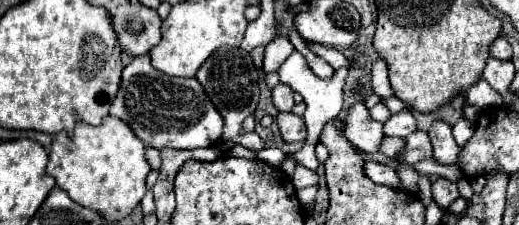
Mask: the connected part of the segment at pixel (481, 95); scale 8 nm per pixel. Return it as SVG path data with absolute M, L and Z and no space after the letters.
M481 77L475 85L469 87L467 91L467 103L475 105L480 109L490 109L493 107L501 107L503 105L503 98L488 83L485 83Z

